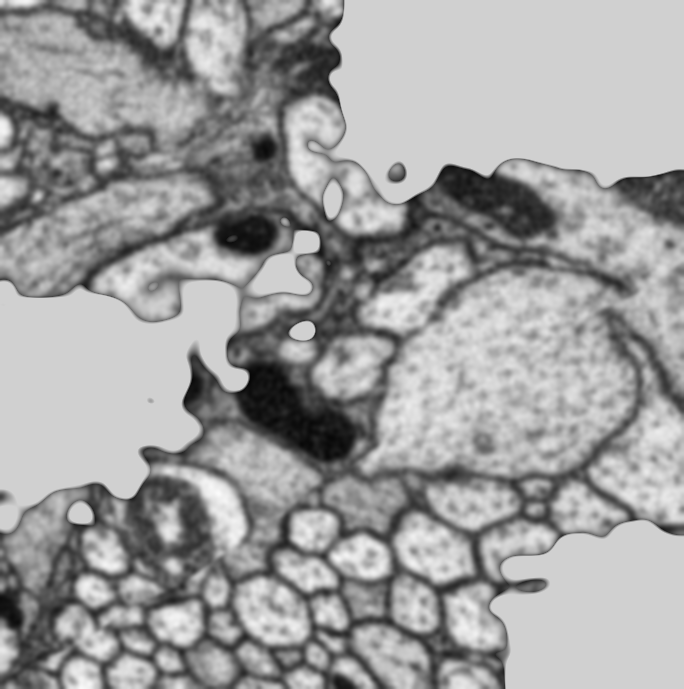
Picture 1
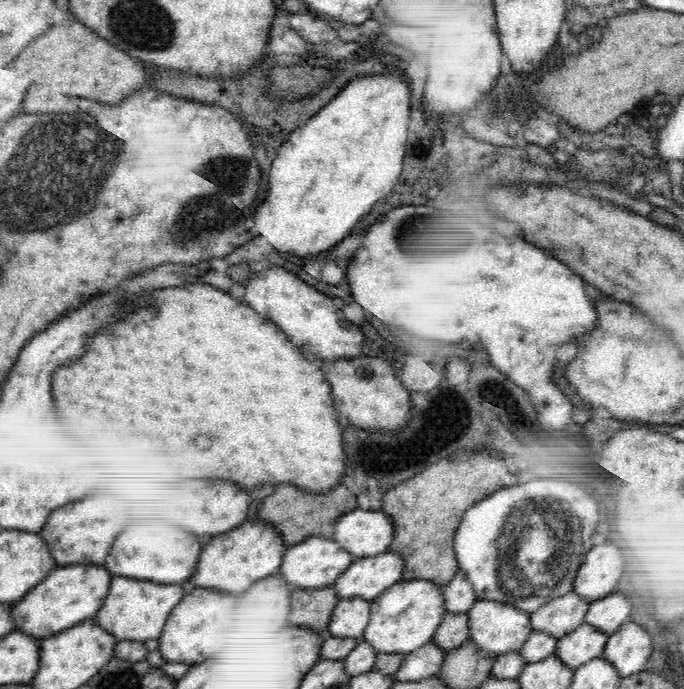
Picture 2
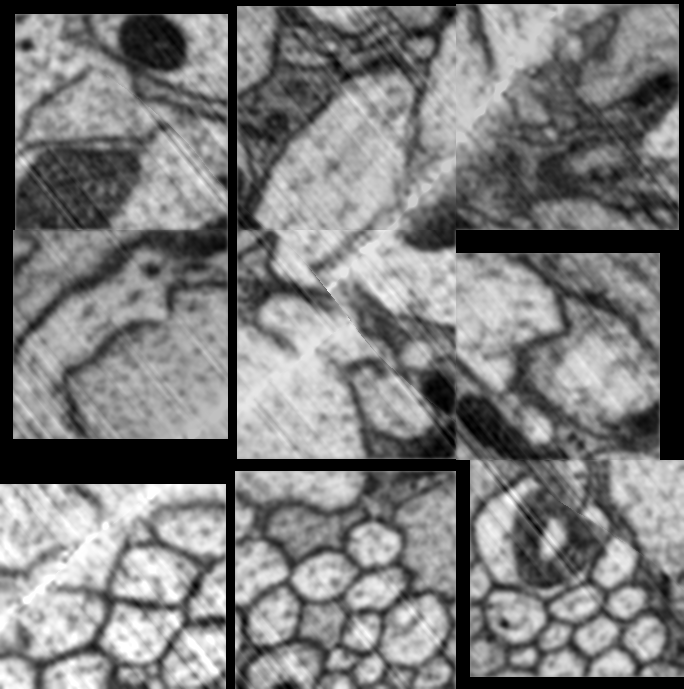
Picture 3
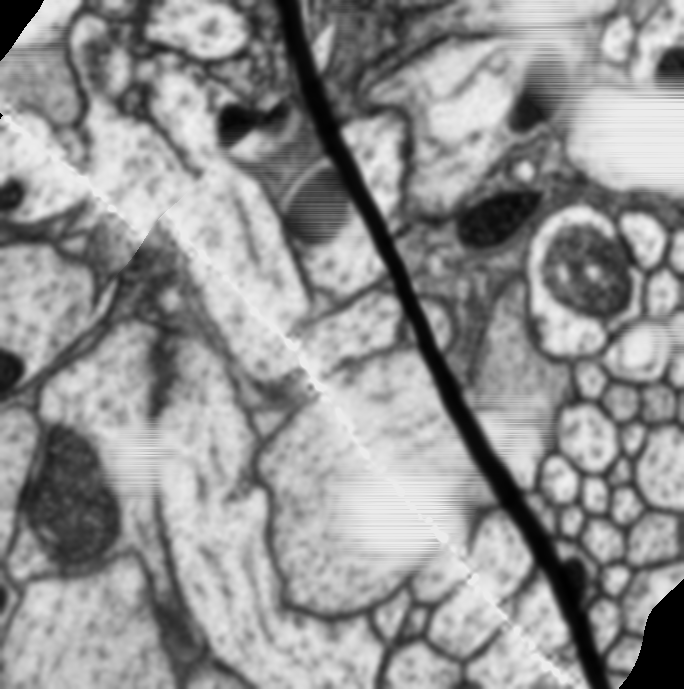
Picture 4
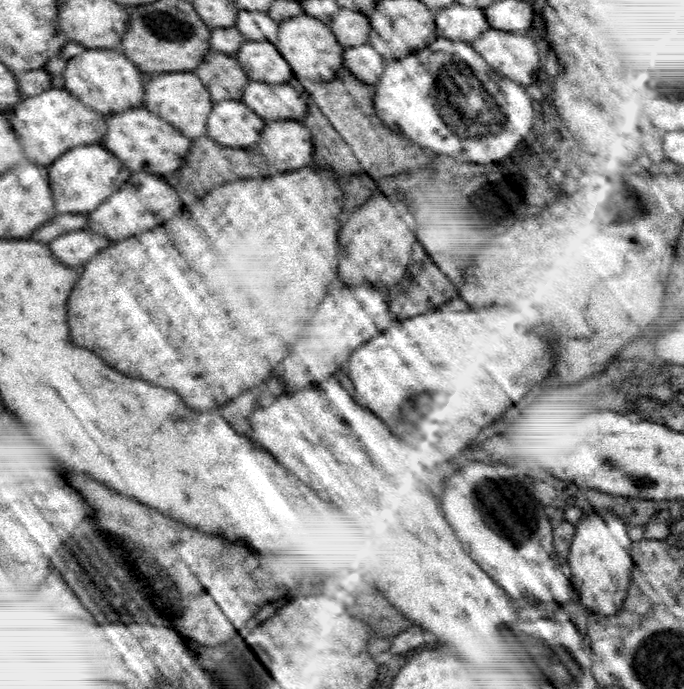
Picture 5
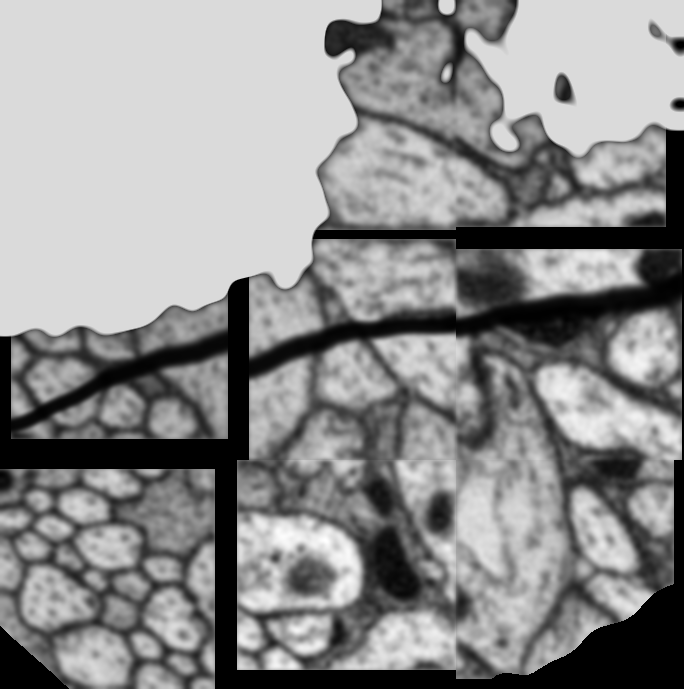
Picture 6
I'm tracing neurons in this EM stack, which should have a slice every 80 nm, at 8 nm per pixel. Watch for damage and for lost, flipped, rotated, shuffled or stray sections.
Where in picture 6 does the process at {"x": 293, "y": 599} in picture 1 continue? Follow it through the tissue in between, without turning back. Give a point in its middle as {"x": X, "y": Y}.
{"x": 111, "y": 547}

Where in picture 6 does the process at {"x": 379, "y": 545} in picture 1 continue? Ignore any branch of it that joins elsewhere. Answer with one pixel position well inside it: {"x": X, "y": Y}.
{"x": 122, "y": 407}

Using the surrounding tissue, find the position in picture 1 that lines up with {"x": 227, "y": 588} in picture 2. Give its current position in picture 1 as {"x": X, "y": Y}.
{"x": 456, "y": 588}

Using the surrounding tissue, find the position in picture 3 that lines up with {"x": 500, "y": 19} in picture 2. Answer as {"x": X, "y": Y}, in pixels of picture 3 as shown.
{"x": 485, "y": 25}

